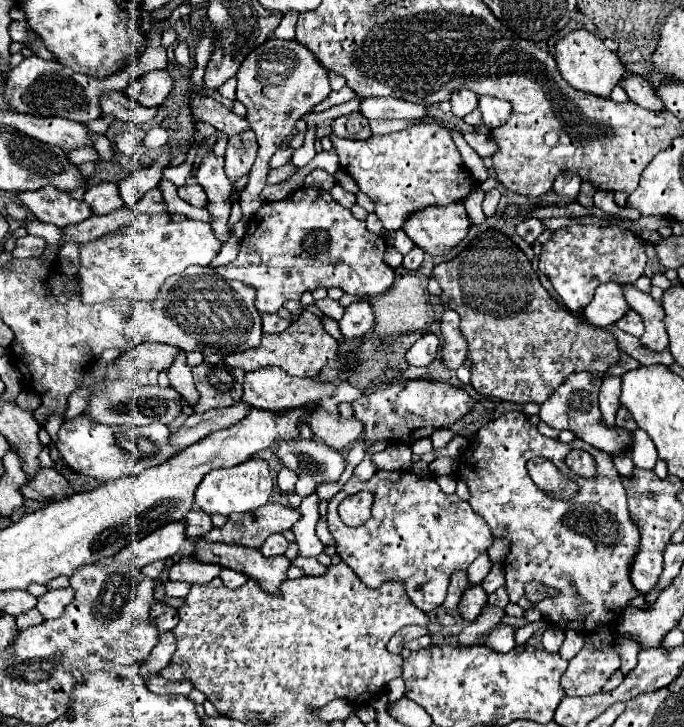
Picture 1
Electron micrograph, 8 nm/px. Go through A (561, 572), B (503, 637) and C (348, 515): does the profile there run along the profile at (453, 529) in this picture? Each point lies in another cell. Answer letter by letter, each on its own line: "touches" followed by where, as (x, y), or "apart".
A: touches (481, 517)
B: apart
C: touches (350, 496)

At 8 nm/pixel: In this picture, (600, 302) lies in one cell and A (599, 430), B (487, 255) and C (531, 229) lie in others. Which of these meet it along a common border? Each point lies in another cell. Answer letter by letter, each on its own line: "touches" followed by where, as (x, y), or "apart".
A: apart
B: touches (591, 323)
C: apart

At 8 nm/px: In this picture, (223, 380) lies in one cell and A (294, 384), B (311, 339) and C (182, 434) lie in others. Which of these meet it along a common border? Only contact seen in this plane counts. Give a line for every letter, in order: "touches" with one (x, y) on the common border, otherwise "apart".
A: touches (242, 386)
B: touches (232, 366)
C: touches (217, 408)

